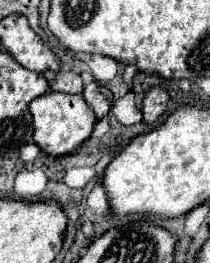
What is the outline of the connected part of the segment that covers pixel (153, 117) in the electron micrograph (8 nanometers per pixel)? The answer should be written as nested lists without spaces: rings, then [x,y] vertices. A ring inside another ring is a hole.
[[[154,86],[146,92],[144,96],[144,106],[142,106],[142,114],[144,114],[144,122],[152,124],[156,122],[168,108],[168,92],[160,86]]]

